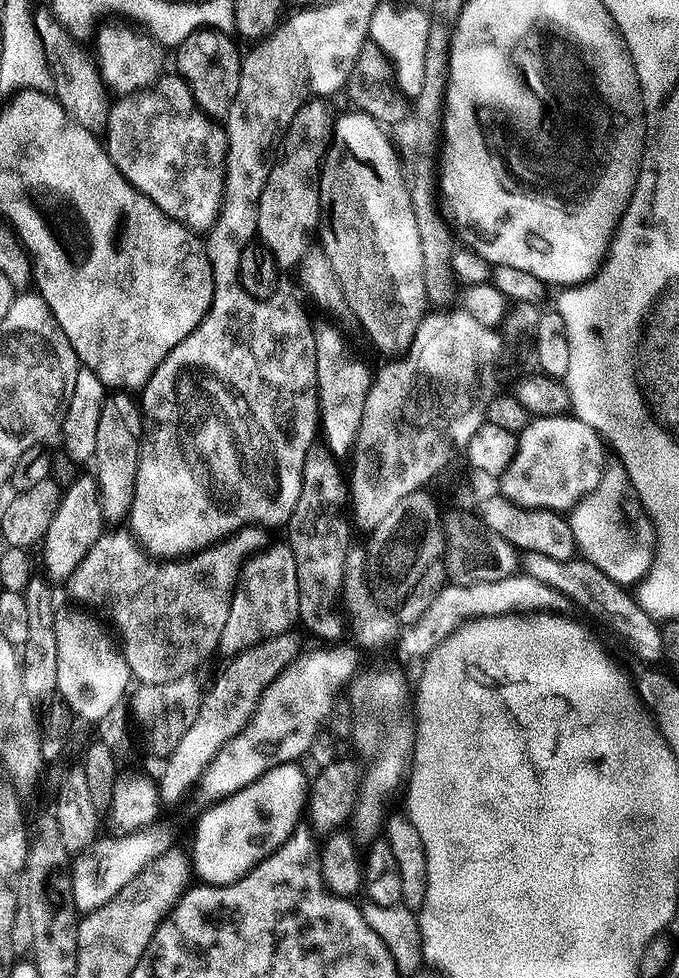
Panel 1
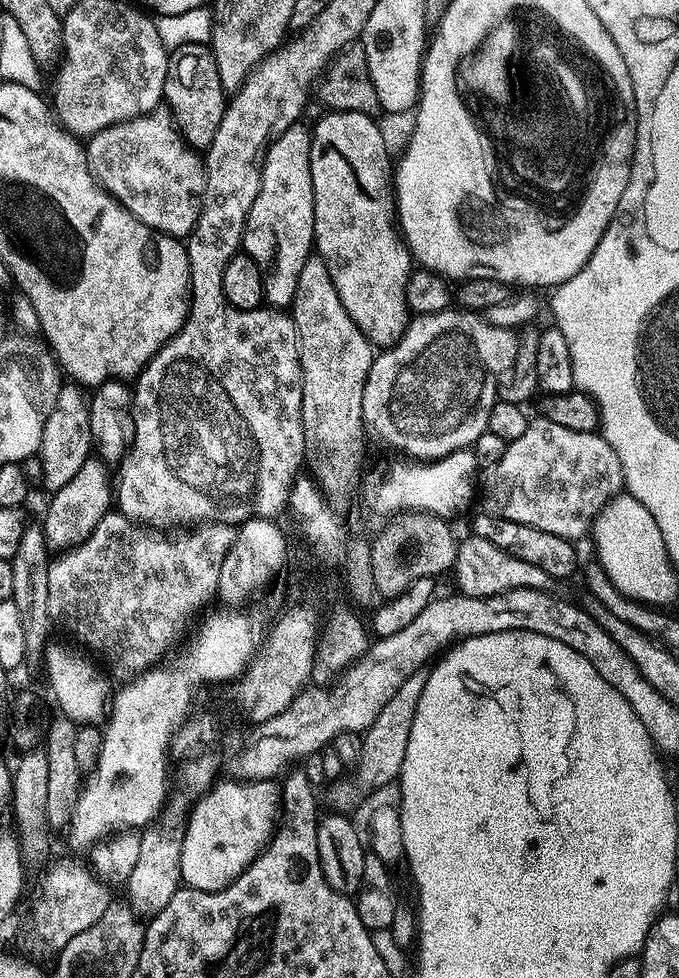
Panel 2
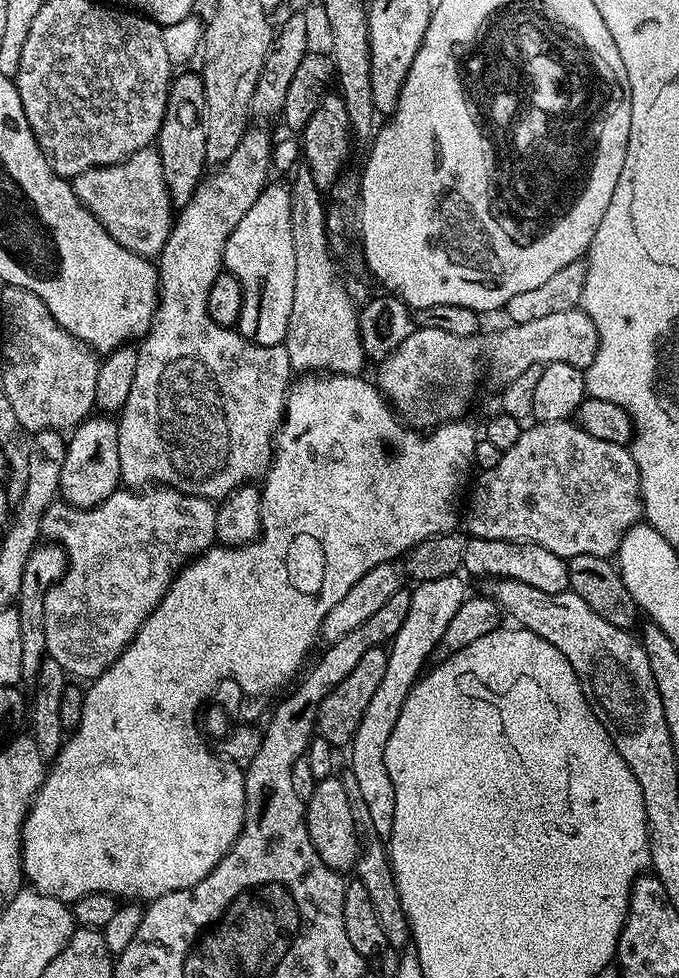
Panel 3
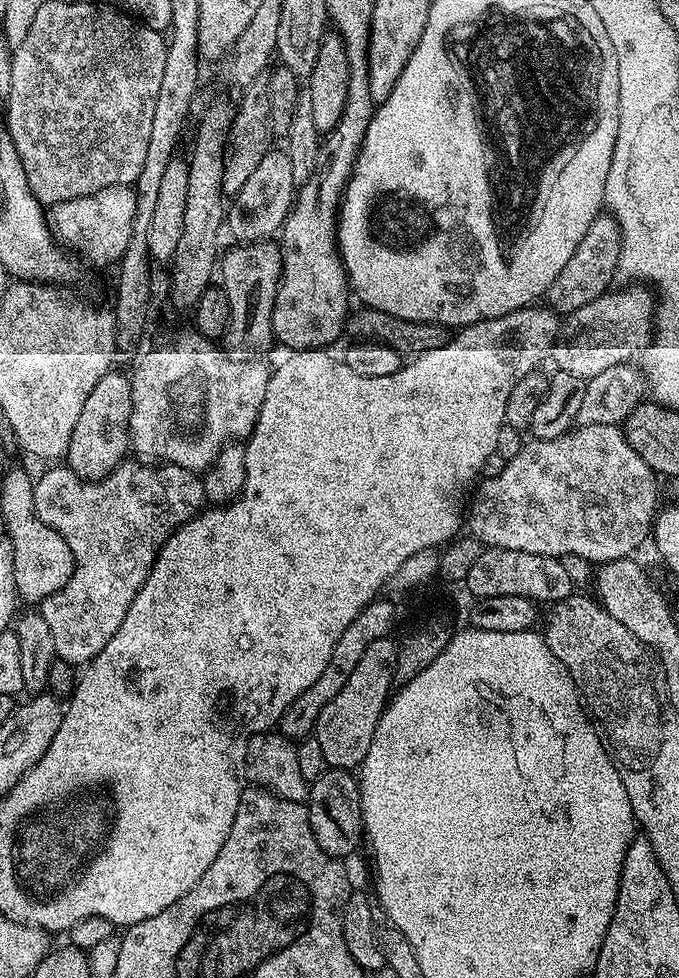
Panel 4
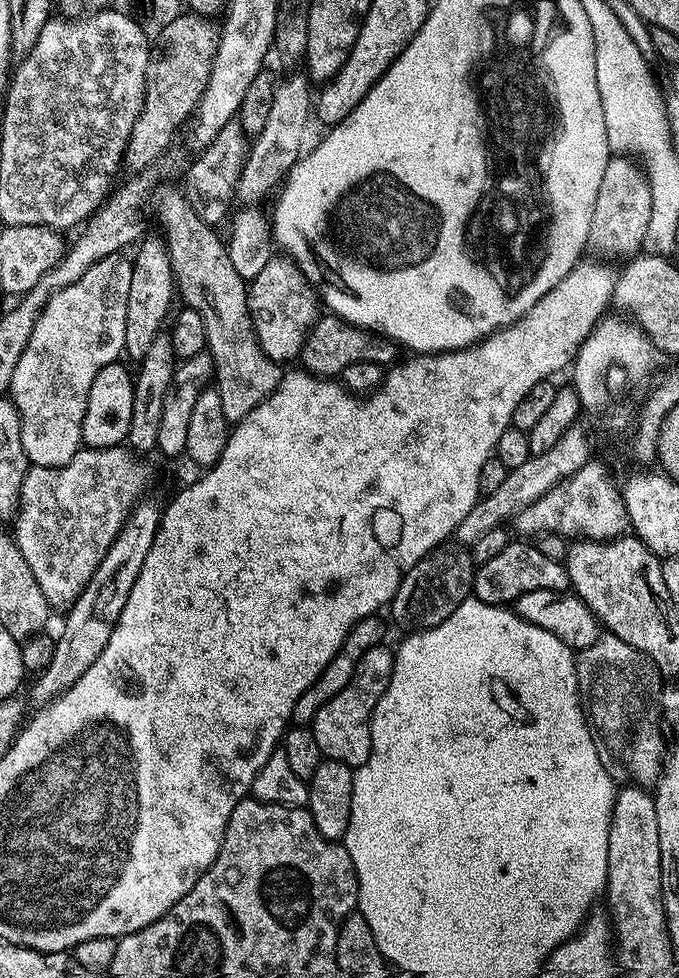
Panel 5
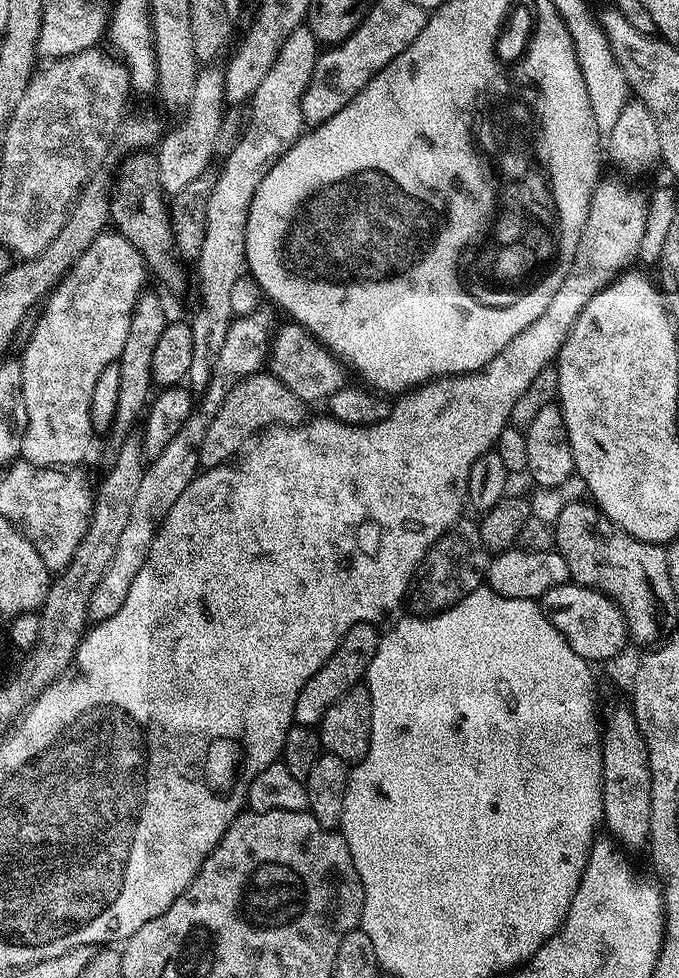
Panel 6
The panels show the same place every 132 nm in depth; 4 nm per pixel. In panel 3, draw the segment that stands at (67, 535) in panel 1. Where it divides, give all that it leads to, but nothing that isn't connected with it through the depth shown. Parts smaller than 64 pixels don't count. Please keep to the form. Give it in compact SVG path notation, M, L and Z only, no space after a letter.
M92 414L71 429L66 440L68 449L62 462L59 495L74 508L93 508L122 484L118 462L118 423L104 414Z

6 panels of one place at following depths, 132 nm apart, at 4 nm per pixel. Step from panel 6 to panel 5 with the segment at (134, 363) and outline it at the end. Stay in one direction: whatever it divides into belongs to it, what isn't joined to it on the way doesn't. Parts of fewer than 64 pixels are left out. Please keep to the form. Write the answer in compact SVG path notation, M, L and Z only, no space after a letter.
M145 235L143 239L141 239L139 243L135 245L134 253L135 252L136 256L134 255L134 259L132 260L132 273L130 274L130 291L128 293L128 297L126 298L126 342L124 343L124 352L127 353L127 355L132 355L133 361L139 362L146 354L146 350L150 350L150 342L152 342L156 335L159 335L159 332L161 331L160 326L168 310L172 306L172 296L174 300L174 293L176 292L176 279L174 279L172 276L172 267L170 266L170 254L168 253L168 245L164 243L163 239L161 239L159 235Z

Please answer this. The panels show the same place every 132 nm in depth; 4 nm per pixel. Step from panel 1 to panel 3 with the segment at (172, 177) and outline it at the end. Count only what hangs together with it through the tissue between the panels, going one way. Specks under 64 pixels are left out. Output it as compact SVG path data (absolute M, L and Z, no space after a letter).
M155 147L140 148L132 155L125 156L115 162L87 168L82 175L71 181L71 186L81 204L95 214L102 227L123 248L129 248L132 252L139 253L140 256L159 257L164 248L164 243L168 241L168 235L172 233L174 227L174 205L166 186L160 153Z

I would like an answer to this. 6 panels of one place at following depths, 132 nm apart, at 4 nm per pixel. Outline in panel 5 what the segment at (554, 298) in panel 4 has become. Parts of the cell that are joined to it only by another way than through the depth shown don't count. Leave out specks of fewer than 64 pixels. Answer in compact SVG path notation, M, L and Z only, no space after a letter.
M609 159L606 174L602 174L602 178L598 180L598 198L594 198L594 214L590 214L590 234L586 237L587 247L593 248L598 255L605 256L608 260L616 260L619 256L635 257L645 247L649 220L650 194L643 175L627 159Z

